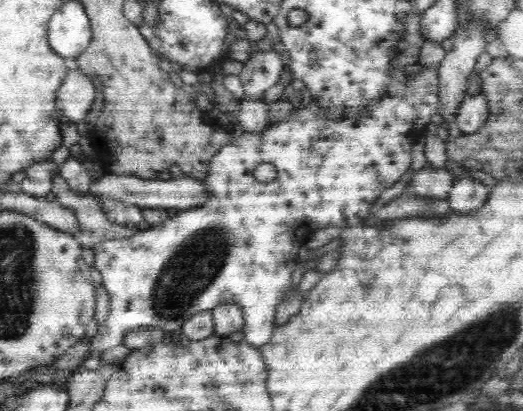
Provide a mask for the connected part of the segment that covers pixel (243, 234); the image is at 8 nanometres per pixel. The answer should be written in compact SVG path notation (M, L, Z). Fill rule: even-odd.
M424 67L422 72L417 75L413 74L415 79L408 79L408 82L403 84L396 79L393 83L387 84L387 93L383 93L385 97L381 97L383 101L369 107L371 117L361 117L361 119L343 119L337 121L335 117L325 117L321 115L321 111L317 111L315 105L321 105L318 100L313 100L307 107L294 108L292 115L278 125L269 126L269 129L255 139L249 132L245 133L243 137L231 139L231 143L224 144L223 147L215 153L215 157L211 157L211 169L209 169L209 177L203 181L205 188L207 188L207 201L199 207L193 207L183 210L178 210L177 215L167 218L160 224L152 226L143 226L139 233L133 235L129 239L112 239L103 240L96 243L92 250L95 254L94 266L100 271L102 277L102 285L108 293L110 299L110 311L107 319L102 325L97 325L97 333L95 337L91 338L91 352L103 353L107 349L111 349L116 345L122 343L124 335L131 330L143 328L145 326L153 326L163 331L174 331L178 333L182 323L189 319L191 315L200 311L207 311L219 307L225 303L234 303L241 307L245 323L243 324L244 338L243 341L249 342L253 347L258 348L269 343L273 332L278 327L275 324L275 313L277 313L277 305L287 299L287 296L292 292L291 275L295 271L299 260L299 247L309 238L309 236L325 227L335 226L344 228L347 226L356 226L363 223L364 219L369 215L369 209L373 207L373 203L379 199L379 195L397 183L409 171L411 167L411 149L413 149L413 141L416 141L415 134L411 131L419 131L423 129L431 120L433 115L439 115L440 99L438 94L438 70L431 70ZM260 163L273 163L277 168L277 179L273 183L259 183L253 177L253 169Z

